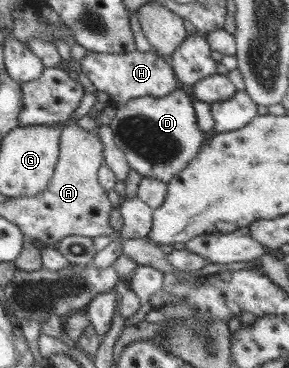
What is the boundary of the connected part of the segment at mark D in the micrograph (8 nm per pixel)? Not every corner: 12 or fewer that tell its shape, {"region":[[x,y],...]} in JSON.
{"region":[[176,88],[117,105],[109,125],[130,169],[167,183],[207,137]]}

